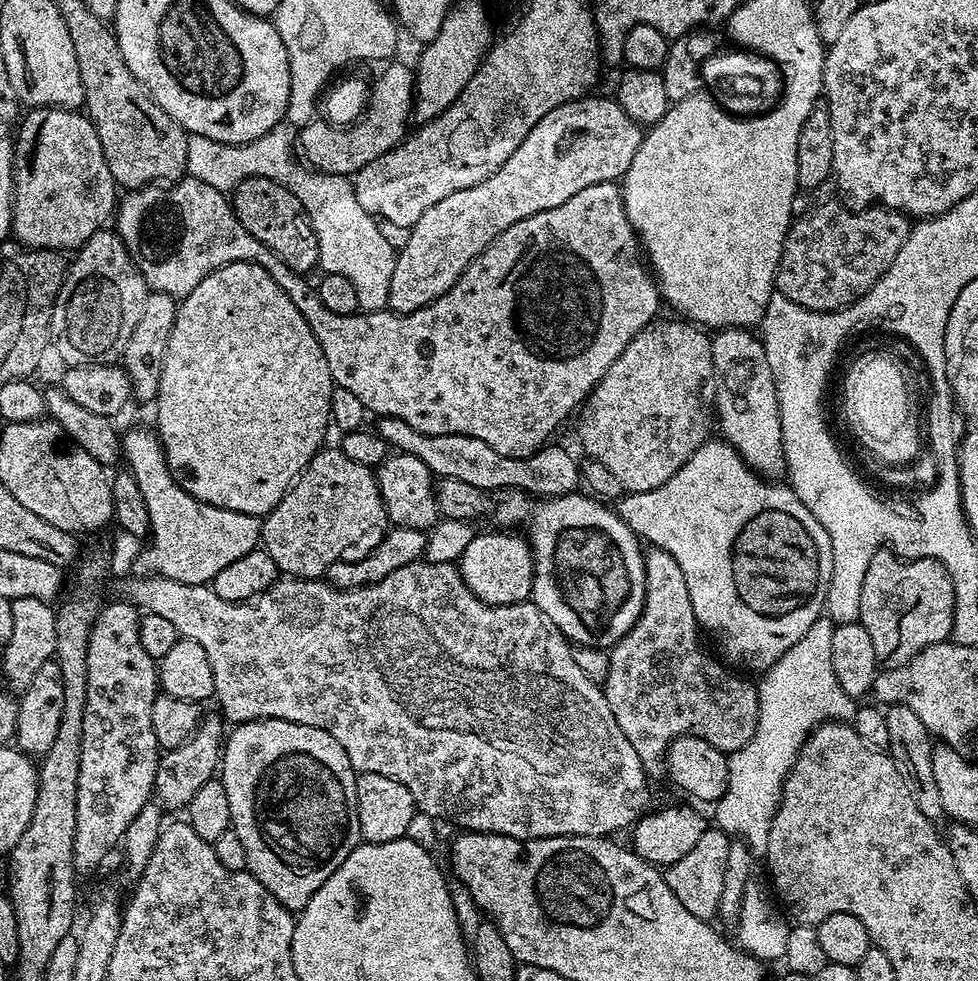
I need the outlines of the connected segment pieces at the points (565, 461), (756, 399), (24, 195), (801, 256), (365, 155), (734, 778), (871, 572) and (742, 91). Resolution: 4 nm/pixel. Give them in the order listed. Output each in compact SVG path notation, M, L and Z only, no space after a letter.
M379 417L374 426L377 434L396 452L412 454L425 462L433 477L469 483L485 492L501 490L525 491L538 498L566 496L581 485L581 467L564 448L546 444L543 448L522 459L502 455L492 446L472 435L423 435L402 419Z
M721 328L712 336L712 353L716 367L716 407L718 432L727 440L748 467L765 478L785 475L782 422L778 394L770 362L766 362L764 341L747 328Z
M33 108L27 113L24 121L21 119L20 133L14 136L14 167L12 170L12 231L11 235L26 248L51 248L53 250L79 249L96 232L105 227L104 224L113 219L118 203L118 185L110 174L110 166L106 166L106 154L102 154L102 142L98 142L98 130L88 120L83 111L70 108Z
M839 202L824 204L801 220L800 217L793 219L786 242L782 246L775 291L790 298L790 302L798 302L798 306L806 306L806 310L837 312L840 308L848 308L855 300L867 294L870 286L874 286L874 282L878 282L878 278L882 278L886 270L890 270L890 262L898 258L898 250L902 250L902 242L906 242L909 231L909 217L893 208L873 206L853 212Z
M402 64L385 65L378 80L369 87L367 102L362 115L349 125L337 126L324 118L314 118L305 124L298 134L298 146L303 159L319 172L336 173L339 176L352 176L362 166L368 165L374 159L381 157L395 148L407 135L406 124L411 121L412 106L415 101L415 75L413 69Z
M827 615L819 616L810 630L759 677L758 726L750 742L728 756L726 794L714 805L714 824L729 837L743 840L753 857L760 858L767 853L770 826L780 805L784 779L792 771L800 747L808 741L808 733L825 722L851 721L856 713L857 701L838 686L834 666L830 666L833 627Z
M878 550L870 558L870 566L862 578L858 622L866 626L866 634L870 634L874 642L877 665L893 668L910 662L910 658L926 650L926 646L945 643L952 635L952 613L955 606L952 575L941 560L932 556L924 556L921 560L906 560L891 550Z
M726 32L728 49L713 51L700 65L700 79L704 90L704 100L712 100L712 108L720 112L720 116L728 116L728 120L740 120L740 124L752 124L752 120L768 120L772 112L780 112L784 108L784 100L788 100L788 68L784 68L784 60L780 56L772 56L772 52L764 52L764 48L752 48L752 44L744 44L736 32Z

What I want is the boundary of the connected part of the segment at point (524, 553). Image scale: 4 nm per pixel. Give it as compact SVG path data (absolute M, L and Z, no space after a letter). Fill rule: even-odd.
M492 530L496 532L481 531L466 546L464 553L460 555L458 567L466 586L474 595L487 604L523 604L531 597L532 579L532 548L523 535L515 536L517 533L512 530Z

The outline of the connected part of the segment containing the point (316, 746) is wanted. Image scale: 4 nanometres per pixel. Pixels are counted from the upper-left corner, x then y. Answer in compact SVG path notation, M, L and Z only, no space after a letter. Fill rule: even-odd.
M251 720L235 725L223 741L218 778L230 802L231 831L238 834L238 842L242 842L242 850L246 852L247 871L293 914L302 911L306 902L314 898L318 886L362 842L356 801L357 775L350 758L346 758L346 750L326 730L314 726L285 720Z

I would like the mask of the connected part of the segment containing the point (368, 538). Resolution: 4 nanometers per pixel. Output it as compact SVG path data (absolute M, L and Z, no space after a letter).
M325 446L296 477L295 484L280 499L278 506L274 506L274 510L270 510L268 515L263 517L260 544L263 552L274 558L277 569L285 577L314 580L323 577L334 562L366 558L366 554L370 554L370 550L374 550L374 546L382 542L389 527L384 503L376 489L375 471L362 466L362 462L353 462L346 458L346 454L342 454L339 447Z

